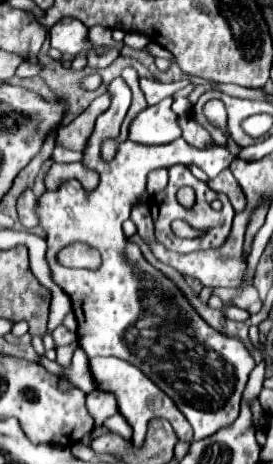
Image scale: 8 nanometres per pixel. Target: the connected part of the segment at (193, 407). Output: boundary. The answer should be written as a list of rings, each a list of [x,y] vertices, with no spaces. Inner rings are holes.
[[[121,76],[111,80],[107,92],[111,104],[99,114],[83,160],[89,168],[99,172],[99,186],[95,190],[85,190],[79,180],[67,180],[57,192],[45,192],[39,198],[39,224],[47,232],[49,246],[47,262],[55,284],[71,296],[77,316],[77,340],[85,354],[89,358],[117,356],[137,366],[177,404],[189,420],[195,440],[203,440],[235,422],[241,394],[255,362],[237,338],[217,334],[193,312],[177,286],[143,258],[137,244],[127,242],[123,222],[129,220],[135,196],[145,190],[151,170],[171,168],[175,164],[197,164],[209,178],[215,178],[221,170],[229,168],[231,154],[221,146],[199,150],[183,138],[155,148],[125,140],[117,146],[115,158],[105,162],[101,158],[101,146],[107,138],[119,136],[119,126],[131,104],[131,90]],[[75,242],[99,250],[103,262],[97,270],[65,268],[57,262],[57,252]]]

